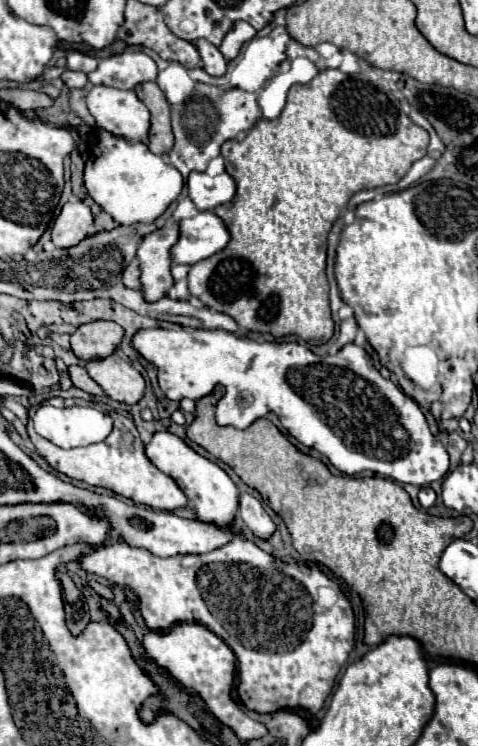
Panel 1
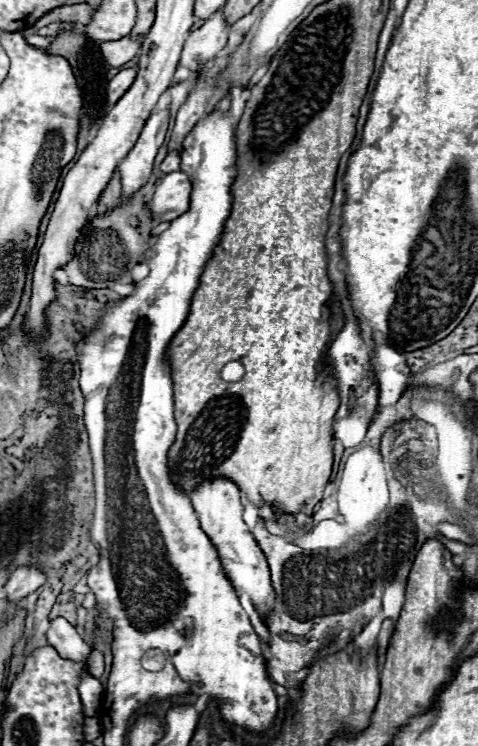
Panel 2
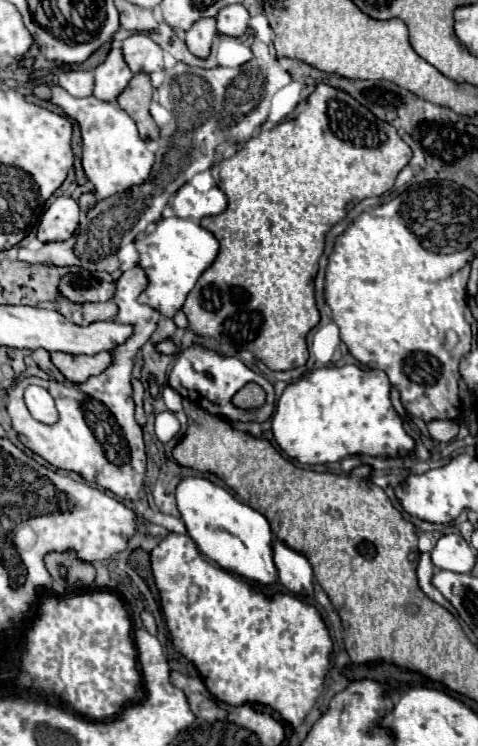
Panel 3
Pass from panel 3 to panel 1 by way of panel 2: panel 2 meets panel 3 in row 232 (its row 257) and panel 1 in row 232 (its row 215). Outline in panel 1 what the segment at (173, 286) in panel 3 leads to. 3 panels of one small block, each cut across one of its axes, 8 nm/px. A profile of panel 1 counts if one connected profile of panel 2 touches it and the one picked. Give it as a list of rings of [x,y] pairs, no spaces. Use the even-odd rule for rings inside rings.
[[[198,212],[182,220],[180,232],[180,240],[172,248],[174,264],[196,264],[198,260],[210,258],[230,240],[226,224],[214,212]]]

